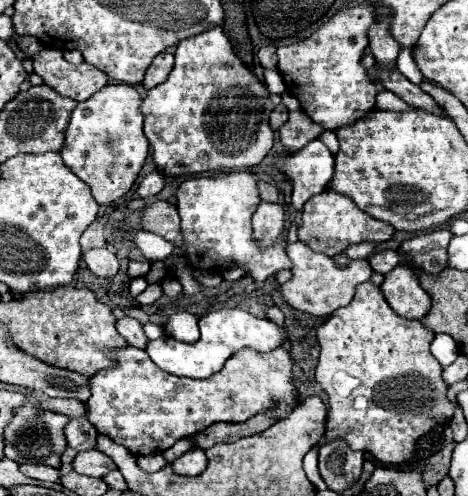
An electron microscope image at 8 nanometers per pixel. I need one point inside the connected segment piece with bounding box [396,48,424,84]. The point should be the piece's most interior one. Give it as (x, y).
(406, 64)

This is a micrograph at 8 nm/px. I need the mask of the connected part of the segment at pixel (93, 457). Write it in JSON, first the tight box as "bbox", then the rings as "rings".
{"bbox":[72,450,116,478],"rings":[[[92,450],[92,452],[78,452],[78,456],[72,462],[72,468],[78,474],[100,478],[100,476],[108,474],[110,470],[116,470],[116,464],[106,454],[98,452],[98,450]]]}

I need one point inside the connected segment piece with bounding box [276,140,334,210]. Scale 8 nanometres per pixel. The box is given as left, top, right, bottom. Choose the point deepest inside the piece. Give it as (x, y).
(310, 169)

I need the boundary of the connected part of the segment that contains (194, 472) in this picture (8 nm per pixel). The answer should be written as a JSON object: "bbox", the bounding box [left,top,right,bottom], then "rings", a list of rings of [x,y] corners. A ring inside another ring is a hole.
{"bbox":[172,448,206,476],"rings":[[[194,448],[186,454],[182,454],[176,462],[172,462],[172,470],[180,476],[198,476],[206,470],[206,456],[204,450]]]}

